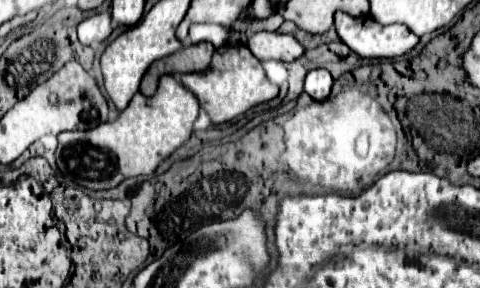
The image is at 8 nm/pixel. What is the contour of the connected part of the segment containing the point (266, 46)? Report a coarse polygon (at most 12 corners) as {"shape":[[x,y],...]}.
{"shape":[[254,32],[246,46],[258,60],[294,62],[302,44],[280,32]]}

